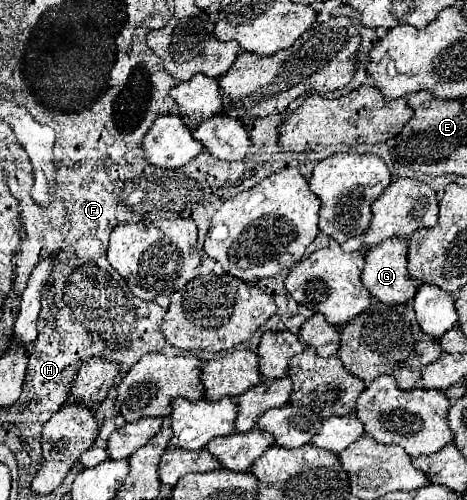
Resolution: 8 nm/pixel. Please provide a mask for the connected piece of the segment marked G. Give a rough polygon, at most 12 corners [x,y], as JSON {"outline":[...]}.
{"outline":[[409,238],[365,252],[363,284],[375,300],[407,304],[419,282],[407,278]]}

